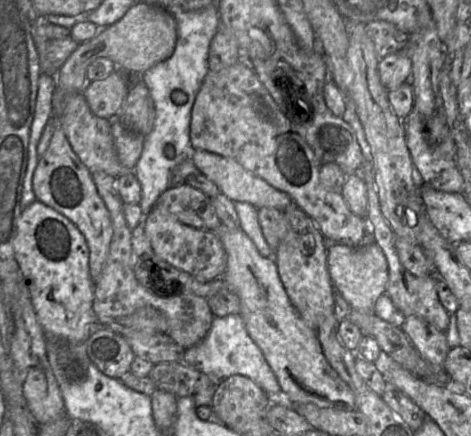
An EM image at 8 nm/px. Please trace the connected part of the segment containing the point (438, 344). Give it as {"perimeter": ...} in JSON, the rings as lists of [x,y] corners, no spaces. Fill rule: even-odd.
{"perimeter":[[[413,315],[405,316],[401,329],[429,364],[443,370],[443,364],[451,348],[445,332]]]}

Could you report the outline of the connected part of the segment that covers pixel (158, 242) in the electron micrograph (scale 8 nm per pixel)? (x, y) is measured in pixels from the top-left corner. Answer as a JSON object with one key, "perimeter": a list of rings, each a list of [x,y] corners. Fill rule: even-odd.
{"perimeter":[[[157,206],[144,215],[143,227],[155,254],[175,268],[202,280],[222,277],[227,267],[227,255],[222,242],[213,231],[185,225]]]}

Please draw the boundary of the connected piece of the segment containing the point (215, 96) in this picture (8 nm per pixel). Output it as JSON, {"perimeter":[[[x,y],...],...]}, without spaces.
{"perimeter":[[[239,60],[222,70],[207,72],[191,111],[190,142],[193,150],[232,158],[253,175],[262,178],[277,190],[286,192],[314,220],[326,240],[351,247],[367,246],[375,242],[368,222],[351,212],[342,193],[322,185],[322,164],[302,136],[293,129],[290,118],[276,104],[249,62]]]}

